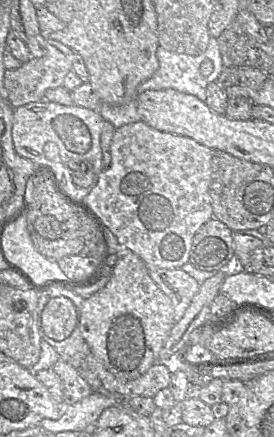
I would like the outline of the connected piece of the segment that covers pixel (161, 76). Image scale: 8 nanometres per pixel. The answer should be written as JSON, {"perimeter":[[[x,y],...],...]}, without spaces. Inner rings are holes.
{"perimeter":[[[212,38],[209,41],[207,49],[199,55],[177,54],[158,47],[156,57],[159,62],[156,72],[138,87],[138,93],[147,90],[174,89],[181,93],[186,93],[199,98],[202,101],[206,99],[207,85],[215,82],[224,68],[222,53],[220,50],[218,38]],[[206,60],[213,63],[213,72],[209,76],[204,76],[201,71],[201,65]]]}

